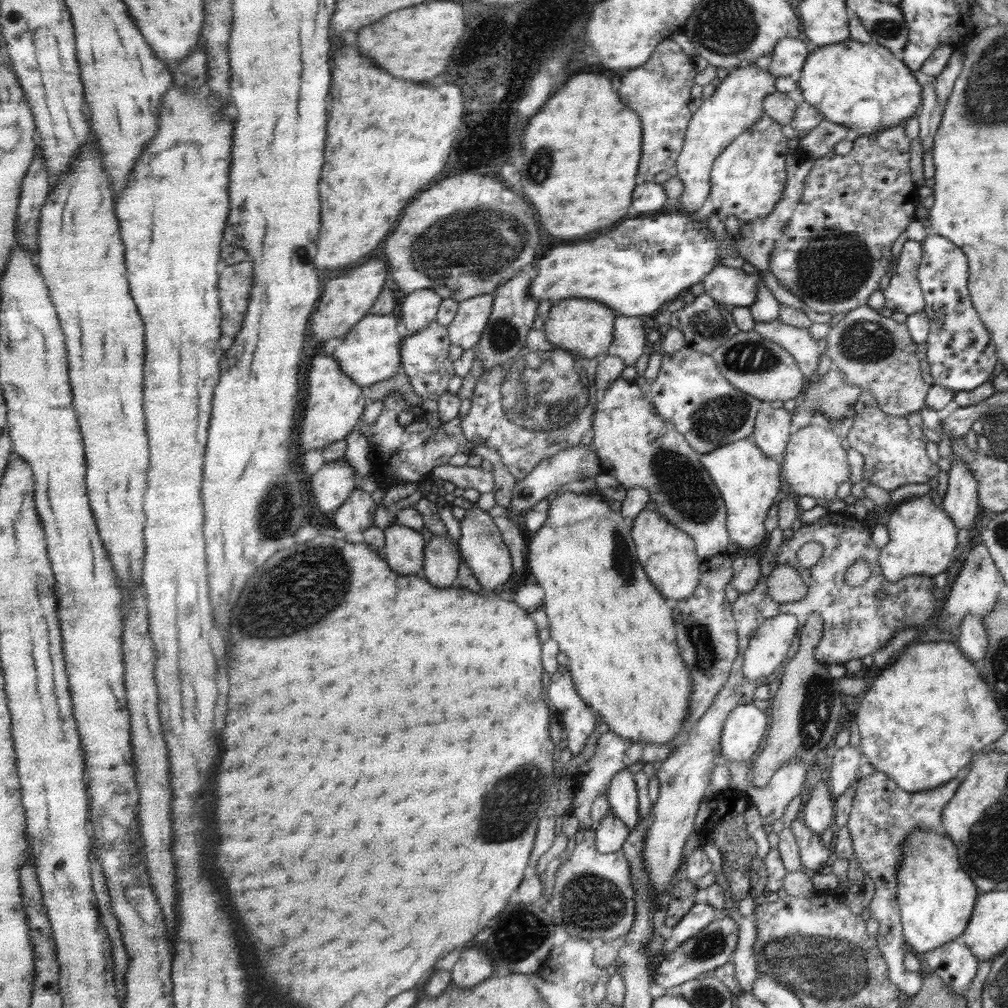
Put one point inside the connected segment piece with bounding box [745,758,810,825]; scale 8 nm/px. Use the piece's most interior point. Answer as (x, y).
(787, 782)

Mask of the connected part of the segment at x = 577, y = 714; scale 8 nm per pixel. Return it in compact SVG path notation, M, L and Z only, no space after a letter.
M561 665L558 672L550 677L549 688L550 702L556 709L559 722L567 730L569 748L574 756L578 756L584 752L601 719L576 690L569 665Z

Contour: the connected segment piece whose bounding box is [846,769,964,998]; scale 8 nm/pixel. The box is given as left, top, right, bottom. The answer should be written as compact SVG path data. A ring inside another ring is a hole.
M876 770L867 776L859 777L856 781L856 794L852 800L852 810L847 822L847 829L852 838L854 860L868 878L875 884L875 896L871 901L868 912L879 924L875 937L878 950L884 956L888 966L890 980L912 998L923 988L923 978L917 969L904 966L906 952L912 947L906 942L901 924L900 905L897 902L898 868L904 860L904 844L906 836L914 830L936 832L945 835L942 826L942 810L954 798L956 788L963 780L960 772L951 781L933 789L916 792L902 790L885 772Z

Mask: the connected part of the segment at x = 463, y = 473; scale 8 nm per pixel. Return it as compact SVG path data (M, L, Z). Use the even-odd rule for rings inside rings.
M448 464L437 466L431 477L434 481L451 482L456 488L475 488L481 493L495 492L496 477L493 471L488 472L482 467L468 465L453 466Z

